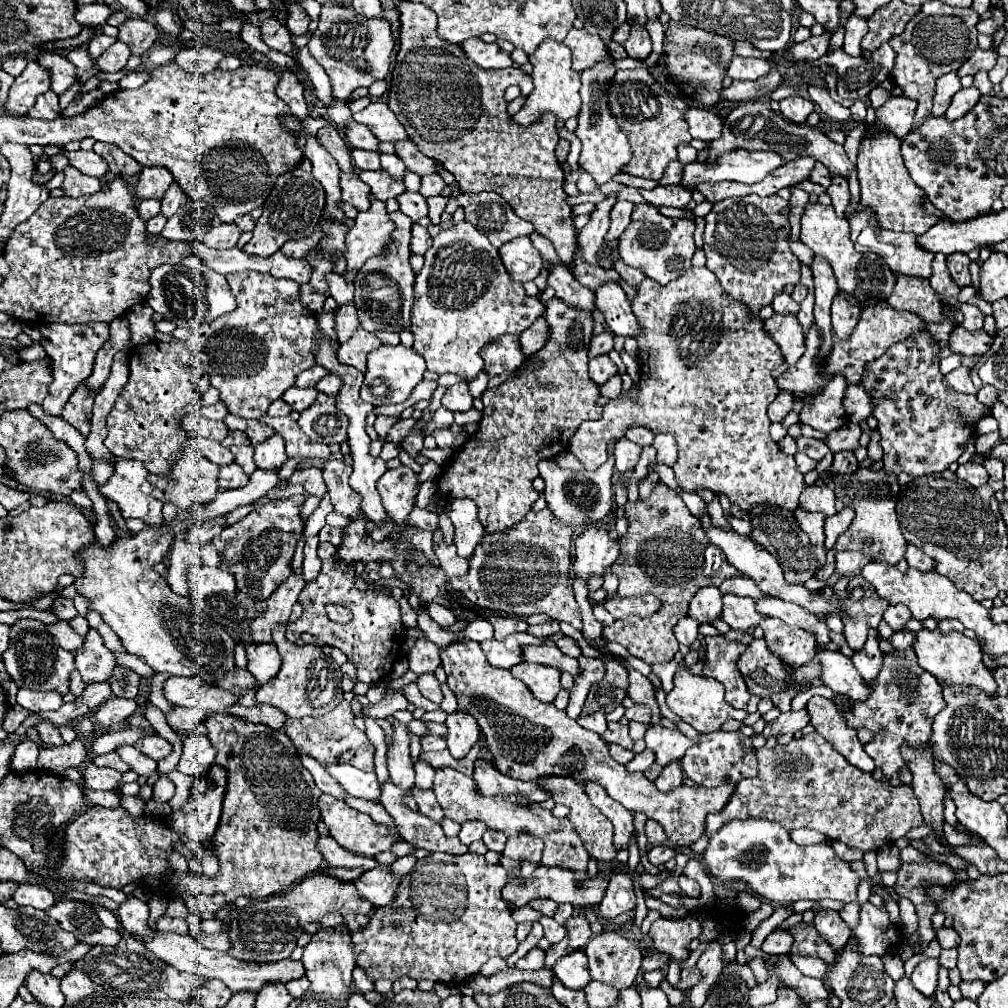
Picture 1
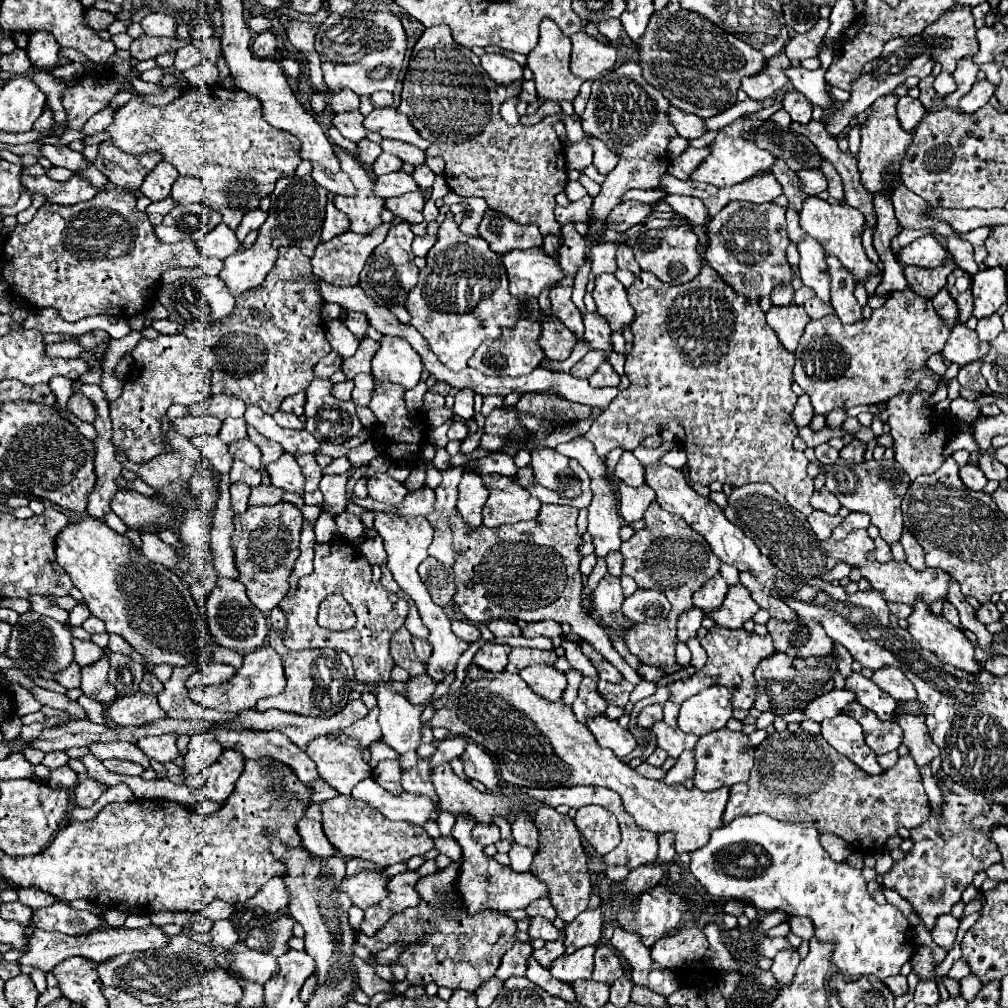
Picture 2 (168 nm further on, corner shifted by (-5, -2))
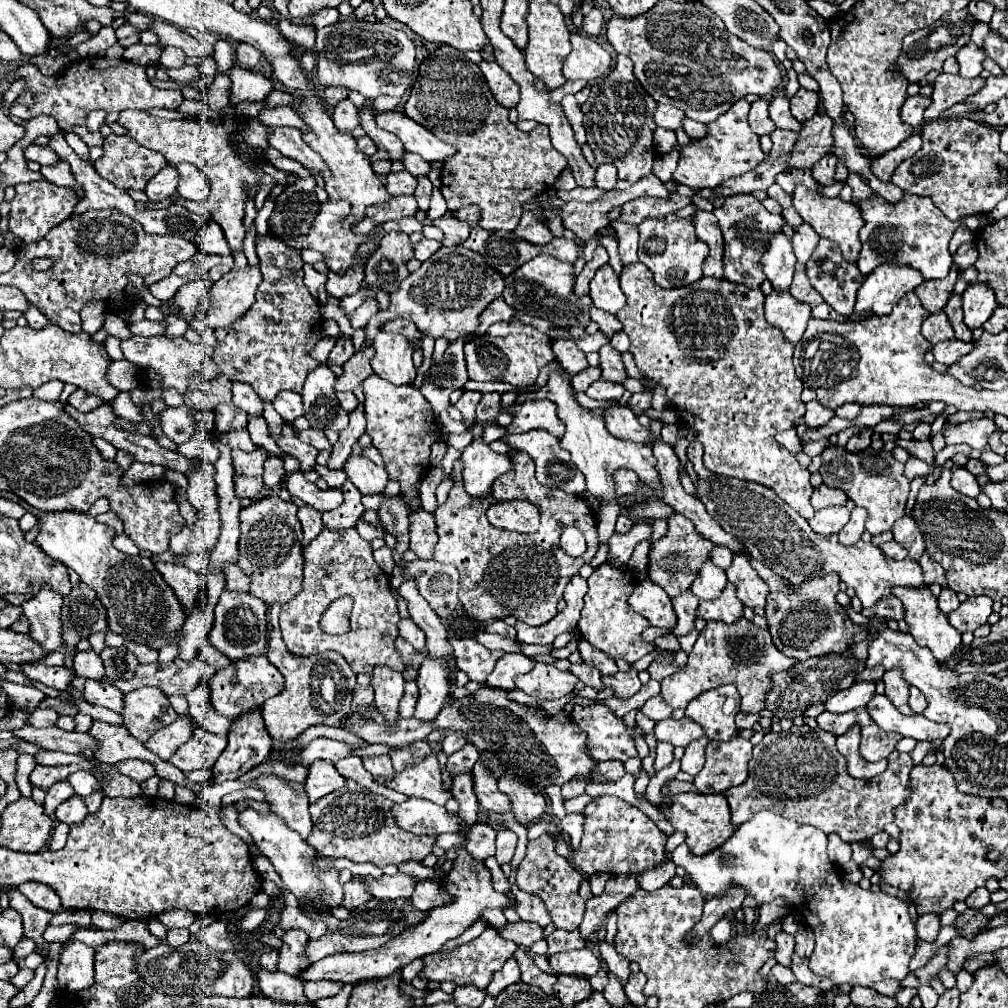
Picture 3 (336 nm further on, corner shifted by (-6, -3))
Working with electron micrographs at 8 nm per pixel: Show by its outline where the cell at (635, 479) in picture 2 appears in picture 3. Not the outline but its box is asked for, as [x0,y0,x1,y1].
[615,469,639,497]

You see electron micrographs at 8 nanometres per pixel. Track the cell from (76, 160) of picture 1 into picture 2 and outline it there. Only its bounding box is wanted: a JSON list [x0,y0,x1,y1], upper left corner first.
[42,144,90,172]

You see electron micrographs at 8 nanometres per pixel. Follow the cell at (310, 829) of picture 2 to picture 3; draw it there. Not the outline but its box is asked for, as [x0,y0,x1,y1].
[255,775,311,839]

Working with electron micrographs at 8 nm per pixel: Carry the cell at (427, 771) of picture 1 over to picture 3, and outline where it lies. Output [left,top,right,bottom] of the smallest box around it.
[441,731,467,755]

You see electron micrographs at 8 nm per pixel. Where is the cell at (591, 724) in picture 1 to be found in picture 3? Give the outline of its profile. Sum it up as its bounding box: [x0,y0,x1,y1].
[569,663,603,689]

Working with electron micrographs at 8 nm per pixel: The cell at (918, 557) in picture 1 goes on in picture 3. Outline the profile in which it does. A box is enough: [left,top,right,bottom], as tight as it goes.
[893,515,925,561]

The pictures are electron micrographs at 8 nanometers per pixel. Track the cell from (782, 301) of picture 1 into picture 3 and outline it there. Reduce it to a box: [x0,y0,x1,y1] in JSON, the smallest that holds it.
[761,233,795,291]

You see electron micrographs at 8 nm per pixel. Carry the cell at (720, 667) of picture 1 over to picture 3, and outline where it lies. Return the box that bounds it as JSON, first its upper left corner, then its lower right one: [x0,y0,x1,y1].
[661,617,799,713]

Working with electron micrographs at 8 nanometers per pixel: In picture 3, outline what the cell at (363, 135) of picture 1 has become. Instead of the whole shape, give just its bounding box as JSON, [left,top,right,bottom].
[333,99,359,131]

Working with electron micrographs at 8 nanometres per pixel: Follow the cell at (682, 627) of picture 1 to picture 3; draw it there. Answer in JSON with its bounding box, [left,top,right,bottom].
[673,589,699,635]

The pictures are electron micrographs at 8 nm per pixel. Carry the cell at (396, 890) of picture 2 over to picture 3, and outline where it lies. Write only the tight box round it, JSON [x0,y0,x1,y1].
[409,879,453,911]

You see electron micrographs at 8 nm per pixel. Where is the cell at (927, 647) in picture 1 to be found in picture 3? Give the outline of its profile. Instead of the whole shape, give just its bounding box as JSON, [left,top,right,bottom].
[891,587,961,661]

